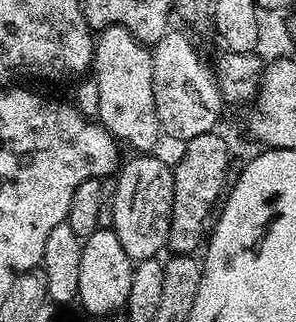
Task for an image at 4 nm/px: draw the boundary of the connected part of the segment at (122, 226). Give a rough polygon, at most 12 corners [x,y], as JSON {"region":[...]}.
{"region":[[154,155],[117,170],[114,234],[137,263],[170,240],[174,171]]}

